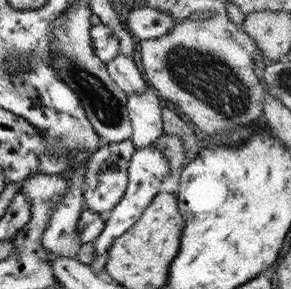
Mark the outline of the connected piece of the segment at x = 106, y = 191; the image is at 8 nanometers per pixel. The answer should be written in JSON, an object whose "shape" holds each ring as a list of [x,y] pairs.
{"shape":[[[130,137],[117,143],[102,143],[88,157],[87,163],[82,171],[82,196],[83,208],[105,216],[108,211],[121,199],[126,188],[126,171],[131,156],[134,155],[133,142]]]}

